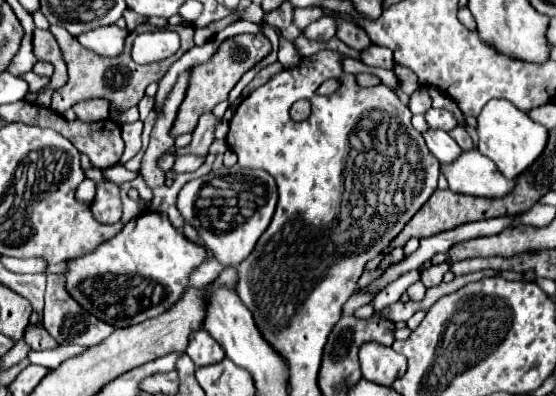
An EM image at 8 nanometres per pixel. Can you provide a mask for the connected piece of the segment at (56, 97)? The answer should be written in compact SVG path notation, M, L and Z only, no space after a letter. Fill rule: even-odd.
M52 26L52 34L56 38L56 42L60 44L60 50L62 50L62 58L68 66L68 82L56 90L52 95L52 110L58 112L58 114L64 114L66 110L70 110L74 104L82 102L82 100L92 100L92 98L106 98L110 102L110 108L112 110L118 110L118 112L124 112L132 106L138 106L138 102L144 98L144 90L148 84L152 82L158 82L164 72L178 60L176 56L182 56L184 52L188 52L188 48L194 46L194 28L184 28L184 26L172 26L174 32L178 32L180 36L180 50L166 58L166 60L160 60L160 62L152 62L152 64L144 64L144 66L138 66L134 64L134 60L130 58L130 50L132 50L132 42L138 34L138 30L130 32L128 34L128 40L126 40L126 48L124 52L118 56L118 58L102 58L102 56L96 56L92 52L88 52L86 48L82 48L78 44L78 40L64 28L60 26Z

